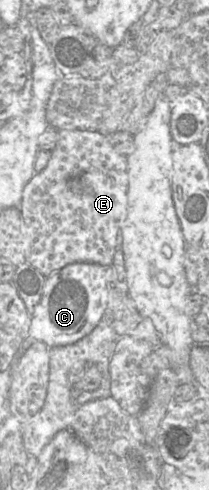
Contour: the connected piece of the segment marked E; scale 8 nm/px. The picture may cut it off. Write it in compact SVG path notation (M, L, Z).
M58 130L56 148L46 167L35 173L26 184L20 202L25 224L26 262L38 269L45 277L66 265L91 262L108 267L116 252L116 241L121 229L126 204L129 203L127 182L127 156L117 153L108 140L109 135L97 131Z

